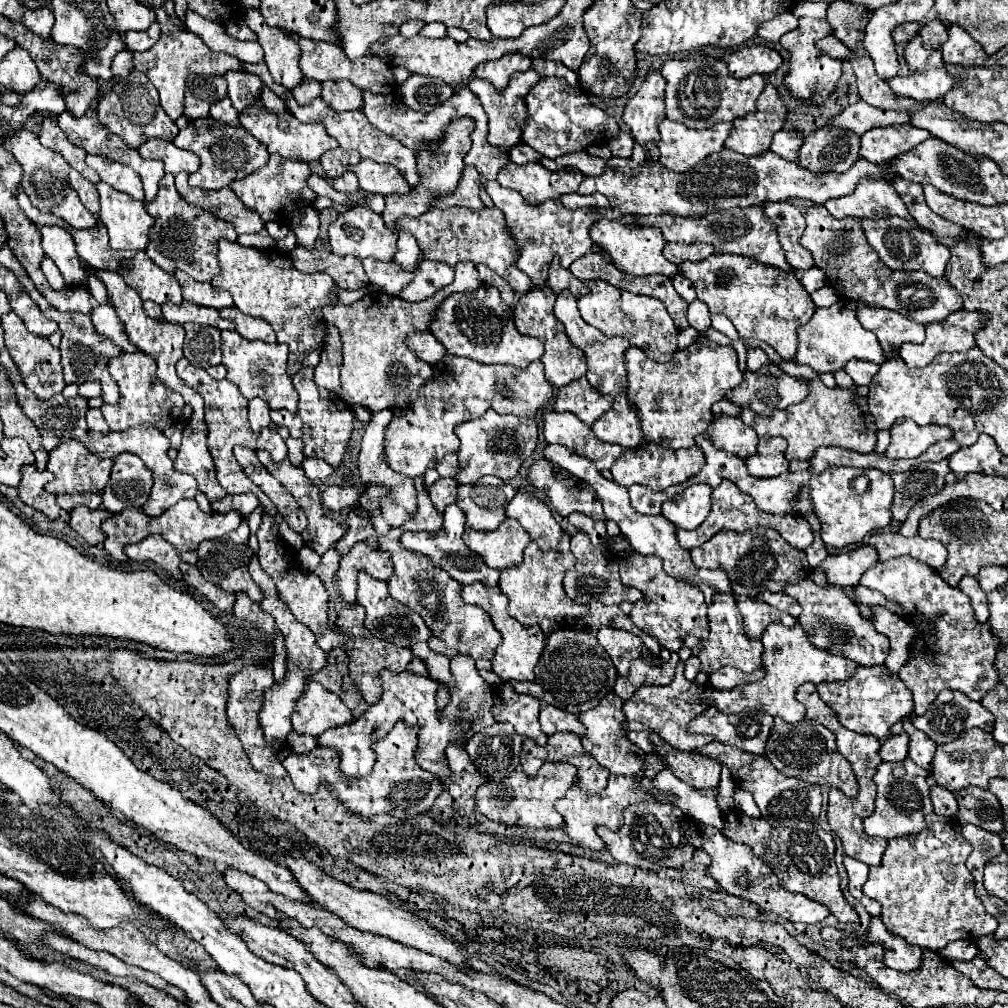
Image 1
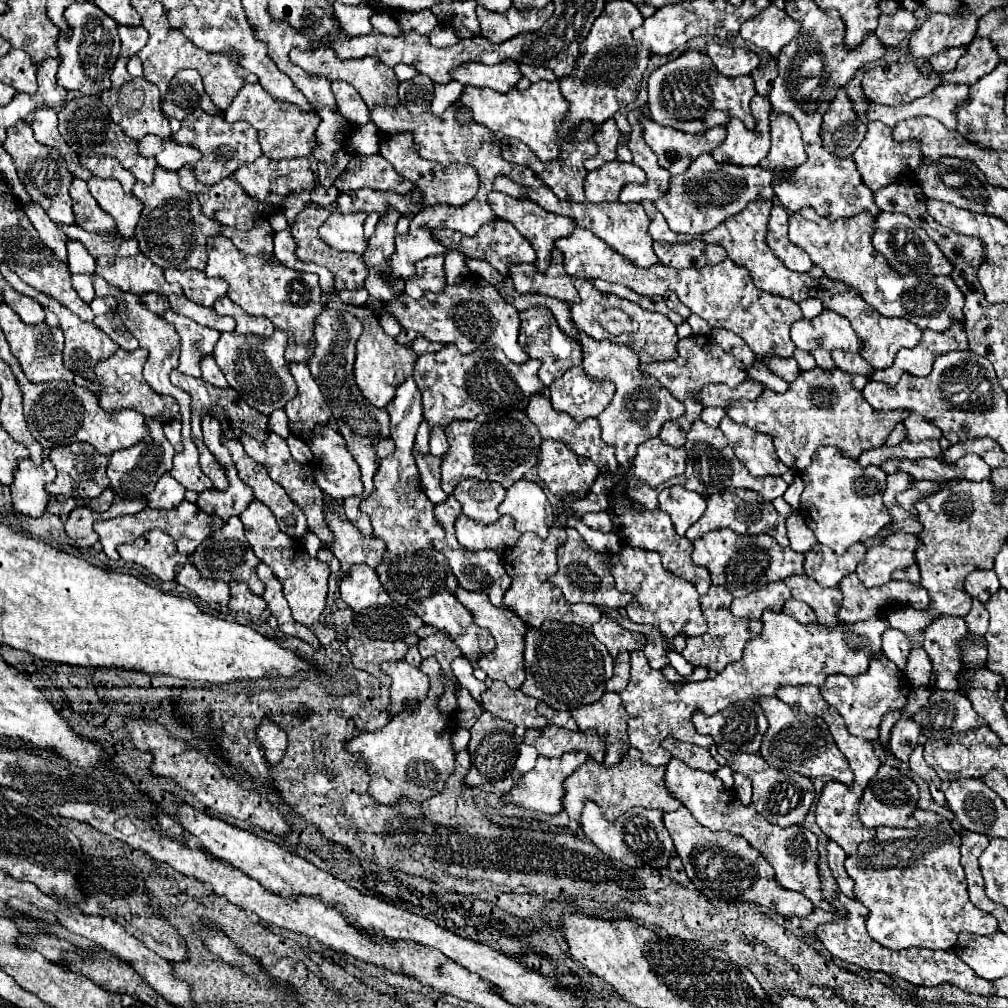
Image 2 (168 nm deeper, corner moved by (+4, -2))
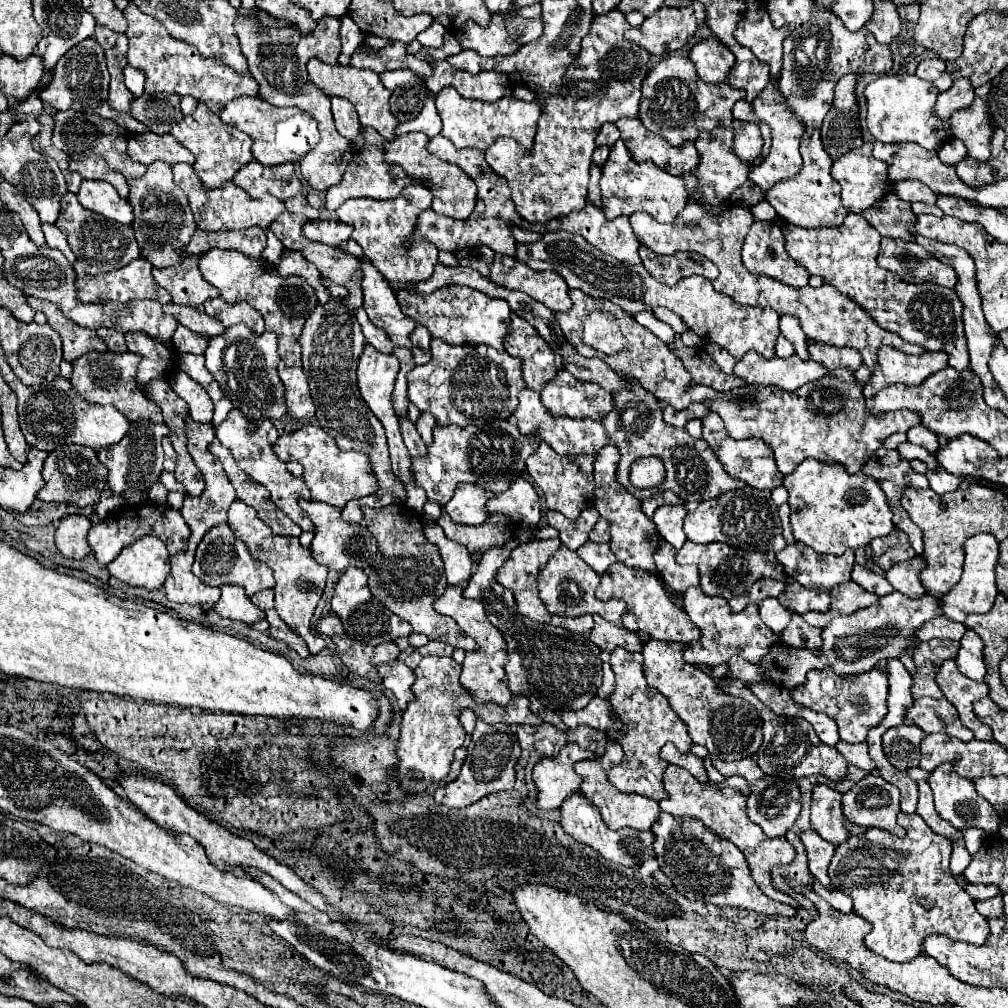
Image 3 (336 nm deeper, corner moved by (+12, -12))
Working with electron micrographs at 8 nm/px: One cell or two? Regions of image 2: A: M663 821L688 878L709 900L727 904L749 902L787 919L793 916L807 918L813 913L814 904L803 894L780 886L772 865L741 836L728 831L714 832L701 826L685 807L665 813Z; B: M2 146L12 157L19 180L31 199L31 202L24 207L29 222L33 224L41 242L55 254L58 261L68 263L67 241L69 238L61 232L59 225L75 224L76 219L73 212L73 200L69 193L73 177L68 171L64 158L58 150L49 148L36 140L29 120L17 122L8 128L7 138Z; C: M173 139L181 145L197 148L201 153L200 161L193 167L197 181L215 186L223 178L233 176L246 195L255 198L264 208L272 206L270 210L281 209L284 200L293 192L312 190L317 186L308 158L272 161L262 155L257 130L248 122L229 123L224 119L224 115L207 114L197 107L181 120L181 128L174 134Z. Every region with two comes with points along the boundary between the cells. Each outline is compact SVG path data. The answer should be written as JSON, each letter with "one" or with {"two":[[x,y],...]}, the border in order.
{"A":"one","B":{"two":[[31,202],[36,203],[58,225]]},"C":{"two":[[263,155],[260,155],[250,163],[242,165],[233,175]]}}

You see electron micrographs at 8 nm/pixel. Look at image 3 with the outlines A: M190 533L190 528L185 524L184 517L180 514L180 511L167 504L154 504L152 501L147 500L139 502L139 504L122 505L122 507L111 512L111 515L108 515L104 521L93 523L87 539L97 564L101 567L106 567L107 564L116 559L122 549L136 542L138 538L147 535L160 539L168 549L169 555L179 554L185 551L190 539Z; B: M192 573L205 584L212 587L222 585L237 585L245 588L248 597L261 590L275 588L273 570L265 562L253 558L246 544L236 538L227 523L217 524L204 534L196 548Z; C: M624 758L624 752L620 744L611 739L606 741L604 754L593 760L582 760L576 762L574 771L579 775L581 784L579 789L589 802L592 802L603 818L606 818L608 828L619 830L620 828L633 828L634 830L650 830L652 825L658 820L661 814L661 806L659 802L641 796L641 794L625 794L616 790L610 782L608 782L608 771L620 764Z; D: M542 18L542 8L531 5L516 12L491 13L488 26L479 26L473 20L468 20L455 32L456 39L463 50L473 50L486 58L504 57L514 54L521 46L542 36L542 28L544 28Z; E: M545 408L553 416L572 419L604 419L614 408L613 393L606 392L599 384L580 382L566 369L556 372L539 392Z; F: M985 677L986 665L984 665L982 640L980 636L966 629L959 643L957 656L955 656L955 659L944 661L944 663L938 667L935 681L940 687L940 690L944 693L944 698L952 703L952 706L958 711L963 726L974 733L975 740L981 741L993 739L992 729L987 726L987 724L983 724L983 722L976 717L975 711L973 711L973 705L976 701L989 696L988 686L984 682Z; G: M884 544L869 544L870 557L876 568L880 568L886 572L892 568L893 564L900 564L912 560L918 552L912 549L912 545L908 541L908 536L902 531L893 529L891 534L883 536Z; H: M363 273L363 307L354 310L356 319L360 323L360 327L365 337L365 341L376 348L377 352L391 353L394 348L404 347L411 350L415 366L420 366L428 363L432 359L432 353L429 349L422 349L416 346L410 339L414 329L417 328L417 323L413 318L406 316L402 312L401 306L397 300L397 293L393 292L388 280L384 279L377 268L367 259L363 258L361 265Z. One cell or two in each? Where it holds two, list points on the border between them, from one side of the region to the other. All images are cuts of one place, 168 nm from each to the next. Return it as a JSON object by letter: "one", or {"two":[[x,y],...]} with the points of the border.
{"A":"one","B":"one","C":"one","D":"one","E":"one","F":{"two":[[955,659],[956,667],[963,675],[975,681],[983,682]]},"G":"one","H":{"two":[[363,306],[367,316],[382,328],[389,339],[397,346]]}}

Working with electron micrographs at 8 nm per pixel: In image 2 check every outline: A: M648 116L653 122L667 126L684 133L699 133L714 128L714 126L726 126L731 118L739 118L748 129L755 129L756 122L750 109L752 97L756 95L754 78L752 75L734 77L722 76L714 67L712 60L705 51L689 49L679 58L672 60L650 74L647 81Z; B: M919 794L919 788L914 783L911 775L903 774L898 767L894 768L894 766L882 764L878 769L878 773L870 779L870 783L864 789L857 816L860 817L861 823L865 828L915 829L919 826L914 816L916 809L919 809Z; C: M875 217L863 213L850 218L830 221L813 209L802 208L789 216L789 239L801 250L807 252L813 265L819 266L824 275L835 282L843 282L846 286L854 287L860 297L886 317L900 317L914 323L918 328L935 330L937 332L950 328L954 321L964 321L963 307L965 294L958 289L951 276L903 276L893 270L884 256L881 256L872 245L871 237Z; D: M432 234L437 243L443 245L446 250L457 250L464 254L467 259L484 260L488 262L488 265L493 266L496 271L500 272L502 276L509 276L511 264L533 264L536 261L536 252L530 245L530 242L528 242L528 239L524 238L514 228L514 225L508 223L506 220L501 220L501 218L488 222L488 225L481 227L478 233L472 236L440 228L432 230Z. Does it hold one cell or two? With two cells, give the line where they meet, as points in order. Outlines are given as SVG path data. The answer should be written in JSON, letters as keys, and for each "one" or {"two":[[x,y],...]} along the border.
{"A":"one","B":"one","C":"one","D":"one"}

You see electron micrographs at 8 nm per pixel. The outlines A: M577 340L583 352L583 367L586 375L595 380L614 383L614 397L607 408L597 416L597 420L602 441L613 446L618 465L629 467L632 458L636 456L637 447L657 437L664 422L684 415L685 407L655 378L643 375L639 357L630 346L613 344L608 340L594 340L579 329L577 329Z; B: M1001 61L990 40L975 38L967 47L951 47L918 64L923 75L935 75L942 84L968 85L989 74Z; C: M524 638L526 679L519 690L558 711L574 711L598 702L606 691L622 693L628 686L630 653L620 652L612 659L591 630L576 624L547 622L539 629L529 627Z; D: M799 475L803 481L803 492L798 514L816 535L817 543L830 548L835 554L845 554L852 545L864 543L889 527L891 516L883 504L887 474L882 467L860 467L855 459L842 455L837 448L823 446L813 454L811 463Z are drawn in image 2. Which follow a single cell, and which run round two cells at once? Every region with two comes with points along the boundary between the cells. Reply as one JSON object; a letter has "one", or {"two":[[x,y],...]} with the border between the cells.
{"A":"one","B":{"two":[[967,47],[954,67],[946,72],[938,72],[932,68],[929,60]]},"C":{"two":[[614,659],[612,674],[605,683],[607,690]]},"D":"one"}

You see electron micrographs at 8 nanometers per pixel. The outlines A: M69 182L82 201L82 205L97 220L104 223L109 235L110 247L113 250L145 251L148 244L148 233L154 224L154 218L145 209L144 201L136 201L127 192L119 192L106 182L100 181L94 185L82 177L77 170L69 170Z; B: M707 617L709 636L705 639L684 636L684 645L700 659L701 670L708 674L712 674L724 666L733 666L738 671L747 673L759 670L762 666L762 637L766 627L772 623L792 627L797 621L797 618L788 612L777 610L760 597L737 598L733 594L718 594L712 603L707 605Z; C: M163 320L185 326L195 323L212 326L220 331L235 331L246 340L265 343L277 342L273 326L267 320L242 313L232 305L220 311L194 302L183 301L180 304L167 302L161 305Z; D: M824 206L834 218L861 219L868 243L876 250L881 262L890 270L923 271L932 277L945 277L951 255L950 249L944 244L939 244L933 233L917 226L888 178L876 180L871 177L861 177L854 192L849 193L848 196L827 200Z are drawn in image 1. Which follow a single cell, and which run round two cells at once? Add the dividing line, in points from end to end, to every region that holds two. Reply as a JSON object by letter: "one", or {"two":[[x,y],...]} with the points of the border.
{"A":{"two":[[96,185],[99,206],[98,219]]},"B":{"two":[[738,598],[736,600],[736,609],[740,615],[743,631],[750,637],[761,638]]},"C":{"two":[[219,311],[222,317],[229,318],[232,321],[235,330]]},"D":{"two":[[862,220],[865,218],[877,219],[883,216],[898,215],[905,217],[916,225]]}}

